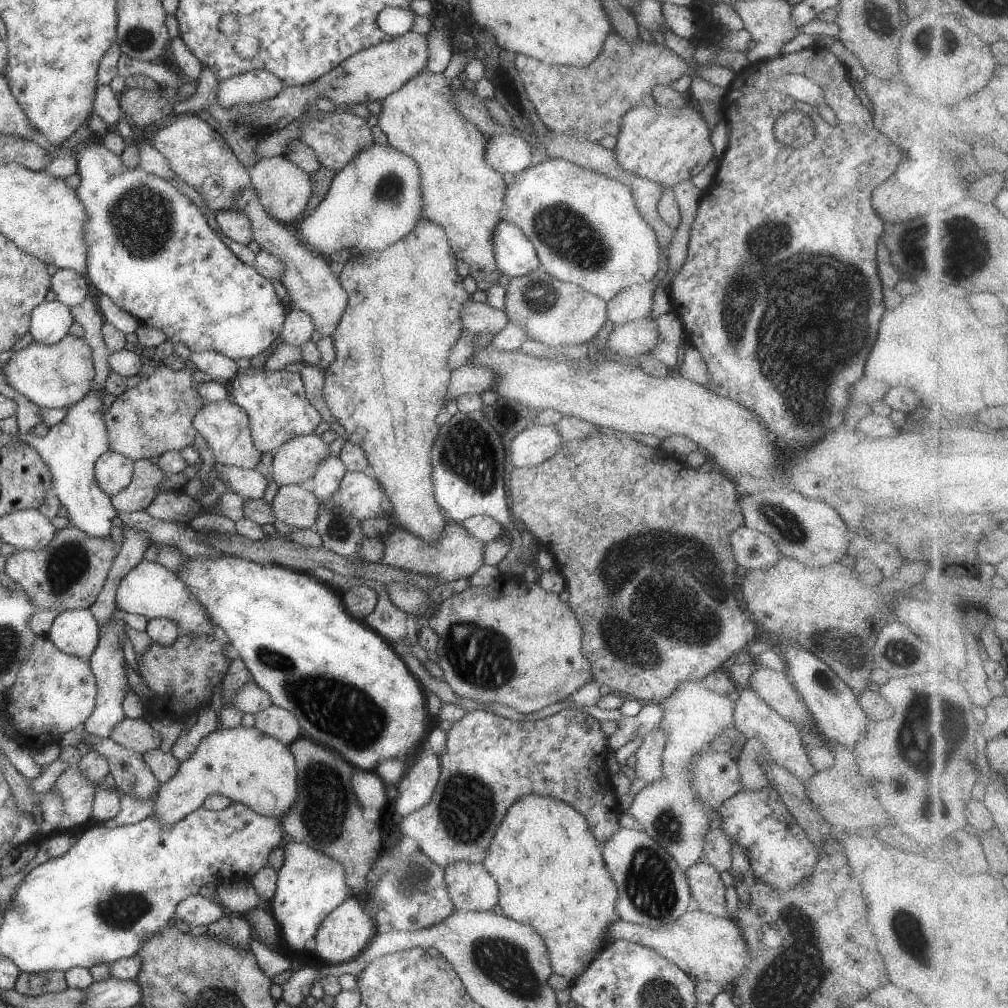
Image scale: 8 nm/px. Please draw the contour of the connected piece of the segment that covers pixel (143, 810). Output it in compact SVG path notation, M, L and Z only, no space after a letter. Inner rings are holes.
M156 792L151 793L146 799L140 799L130 794L123 794L120 797L119 812L104 824L107 827L116 827L139 822L152 814L155 799Z

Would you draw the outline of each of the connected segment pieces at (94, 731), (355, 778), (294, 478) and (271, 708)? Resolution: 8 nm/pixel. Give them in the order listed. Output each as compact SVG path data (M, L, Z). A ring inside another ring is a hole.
M119 610L112 613L112 617L100 628L100 637L95 650L87 658L87 663L96 680L96 697L91 714L82 722L84 731L90 735L107 739L111 729L124 718L121 709L122 701L126 696L126 677L123 668L123 652L120 639L125 636L123 621L117 616Z
M355 769L350 778L353 794L362 808L387 808L384 782L374 771Z
M313 433L299 435L276 448L267 472L278 487L300 485L315 474L317 465L327 455L328 444L319 437Z
M271 704L253 715L254 727L259 732L273 737L285 746L290 745L297 737L301 736L297 719L292 712L284 708Z

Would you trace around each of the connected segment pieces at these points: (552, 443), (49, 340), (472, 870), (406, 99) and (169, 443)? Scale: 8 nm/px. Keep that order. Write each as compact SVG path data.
M529 426L509 444L509 464L513 468L535 466L547 460L559 448L561 438L553 426Z
M57 299L43 301L30 315L29 333L33 341L52 345L67 335L67 328L73 321L70 307Z
M455 861L443 870L455 911L488 911L498 903L498 886L482 863Z
M426 69L415 73L401 88L382 98L377 125L385 134L389 145L417 163L422 190L422 216L443 227L451 254L467 264L468 274L476 282L476 288L485 292L490 286L497 284L497 276L500 274L494 261L491 237L494 226L501 219L506 184L502 174L485 162L487 139L456 109L449 84L442 73L430 73Z
M158 362L153 374L142 374L140 381L118 394L109 410L103 414L108 434L108 450L134 461L155 460L166 450L179 451L184 446L192 446L198 450L200 460L203 460L205 466L215 466L217 462L213 460L207 442L192 427L192 418L204 404L194 386L211 379L199 370L189 370L183 366L175 371Z

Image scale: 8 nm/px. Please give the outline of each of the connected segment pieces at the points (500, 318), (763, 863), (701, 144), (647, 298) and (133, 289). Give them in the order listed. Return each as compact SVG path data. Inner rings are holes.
M472 299L464 303L460 310L463 330L471 333L496 335L508 323L503 310L495 310L486 302L476 303Z
M773 786L755 791L743 789L724 800L716 810L720 815L720 830L728 837L730 844L737 844L745 850L753 877L757 878L759 882L765 882L771 888L789 890L789 888L797 886L805 876L811 874L815 860L817 860L814 845L807 840L805 832L796 824Z
M688 99L677 109L657 104L630 108L621 117L612 152L620 169L655 181L665 188L689 180L705 168L714 156L709 128L702 115L695 110L695 104Z
M647 285L625 287L606 302L606 320L622 325L643 318L653 304L652 298L653 292Z
M79 143L76 146L74 155L77 165L76 174L79 176L79 184L75 190L76 197L87 213L86 223L83 223L82 226L83 242L87 245L84 276L95 293L109 296L115 306L132 314L141 324L150 326L151 328L157 328L171 344L181 342L181 344L185 344L193 353L213 351L224 354L227 358L234 361L237 359L250 359L262 350L267 349L269 344L277 336L280 336L284 317L287 312L285 311L285 306L275 297L271 281L263 278L258 272L255 272L253 267L249 267L240 262L227 249L227 246L219 239L219 235L213 232L209 224L207 224L204 214L195 207L189 198L181 195L169 181L145 172L139 165L134 168L125 167L120 156L107 150L101 143Z

